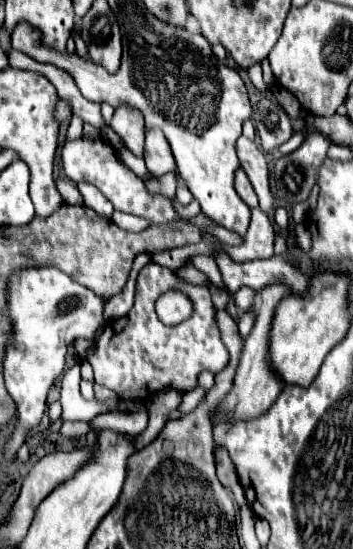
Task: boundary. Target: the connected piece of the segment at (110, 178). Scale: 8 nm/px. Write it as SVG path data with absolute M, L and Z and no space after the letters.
M89 139L67 141L63 151L61 151L61 159L63 159L65 173L67 173L67 177L71 181L75 181L75 183L87 181L87 183L95 185L113 203L115 211L133 213L133 215L145 217L145 219L149 219L153 223L171 223L171 221L175 221L179 217L169 199L151 197L147 193L143 181L119 161L119 157L115 155L113 147L105 139L97 139L97 141L89 141Z

